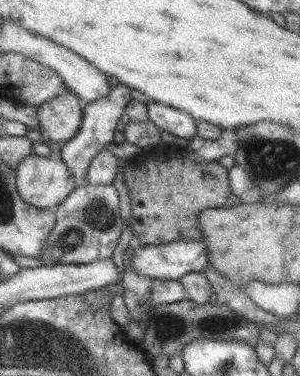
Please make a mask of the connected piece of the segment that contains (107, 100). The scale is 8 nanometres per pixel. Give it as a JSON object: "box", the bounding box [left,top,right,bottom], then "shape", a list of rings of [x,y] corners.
{"box":[57,83,131,187],"shape":[[[118,83],[110,88],[110,93],[105,98],[83,104],[83,120],[80,128],[77,129],[75,137],[61,144],[60,154],[57,156],[71,170],[76,187],[86,184],[88,166],[94,156],[105,146],[114,142],[113,133],[117,128],[117,120],[124,112],[124,106],[129,102],[129,92],[131,92],[131,89],[128,86]]]}

